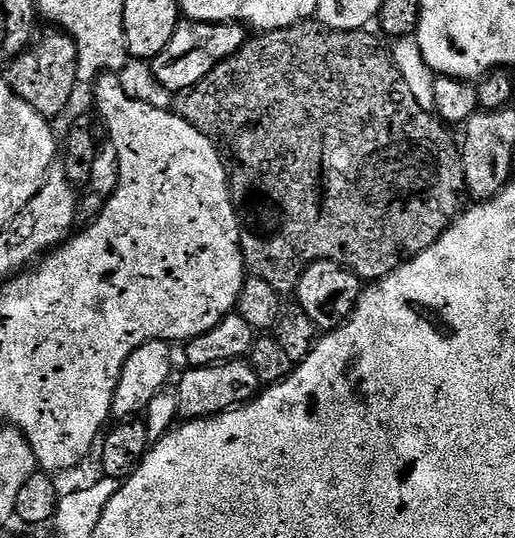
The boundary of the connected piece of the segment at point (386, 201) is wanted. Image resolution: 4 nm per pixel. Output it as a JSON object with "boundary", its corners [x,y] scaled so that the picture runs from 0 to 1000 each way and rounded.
{"boundary":[[[594,39],[590,43],[575,43],[571,50],[551,50],[540,58],[518,58],[501,63],[497,69],[485,71],[458,99],[452,100],[445,110],[437,110],[425,121],[417,121],[417,128],[410,128],[410,136],[402,136],[402,143],[394,143],[394,151],[386,151],[365,173],[351,173],[342,178],[344,199],[340,197],[342,212],[348,212],[359,219],[379,240],[386,240],[386,247],[394,247],[412,258],[416,266],[433,270],[437,266],[435,279],[447,281],[452,286],[452,296],[460,305],[450,305],[449,323],[445,329],[445,346],[452,357],[452,381],[454,385],[468,388],[472,387],[472,428],[468,431],[468,468],[476,480],[476,494],[482,509],[495,517],[509,519],[520,530],[526,530],[526,537],[540,545],[561,545],[575,543],[581,522],[588,515],[588,507],[608,489],[619,485],[643,485],[645,489],[656,489],[658,494],[670,496],[676,504],[685,504],[705,522],[730,522],[736,519],[750,519],[755,509],[767,500],[775,500],[783,491],[794,487],[796,481],[804,481],[814,470],[821,470],[829,463],[837,463],[837,455],[845,455],[845,448],[852,448],[852,441],[860,431],[880,418],[880,409],[895,398],[899,390],[899,379],[895,375],[907,370],[907,357],[903,353],[903,323],[899,322],[899,299],[895,297],[895,275],[889,260],[878,258],[872,253],[874,238],[866,230],[858,230],[852,236],[841,229],[839,216],[819,214],[817,206],[794,206],[802,214],[802,221],[810,225],[798,225],[794,232],[771,240],[763,232],[736,232],[736,229],[717,229],[717,188],[724,184],[724,173],[732,173],[736,165],[724,162],[724,158],[744,158],[740,165],[744,169],[755,169],[751,162],[755,158],[755,115],[748,106],[736,106],[736,102],[724,102],[720,99],[720,61],[715,56],[703,54],[699,58],[645,58],[643,52],[631,48],[621,39]]]}

